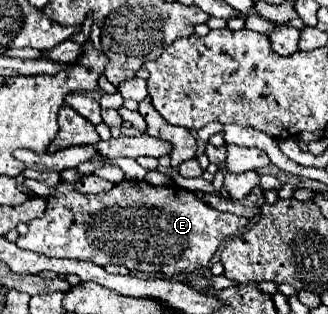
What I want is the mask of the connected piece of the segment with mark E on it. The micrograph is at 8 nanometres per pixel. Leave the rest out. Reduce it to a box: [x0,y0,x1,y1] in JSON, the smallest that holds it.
[16,180,248,278]

